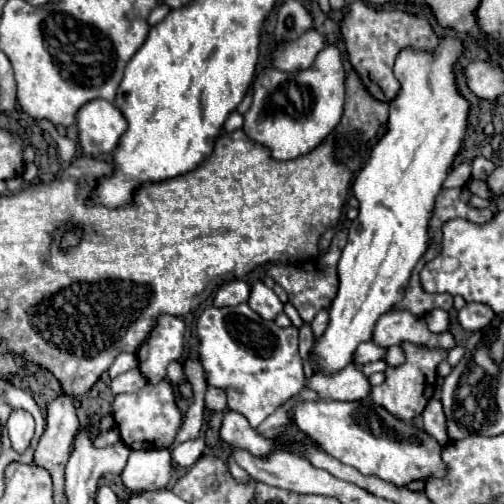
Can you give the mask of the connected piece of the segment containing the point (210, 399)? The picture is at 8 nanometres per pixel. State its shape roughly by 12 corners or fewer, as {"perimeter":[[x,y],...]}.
{"perimeter":[[209,386],[205,408],[227,410],[227,396],[221,388]]}

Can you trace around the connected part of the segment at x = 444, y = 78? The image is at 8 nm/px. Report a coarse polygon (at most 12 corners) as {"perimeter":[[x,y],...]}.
{"perimeter":[[463,44],[403,50],[387,134],[353,192],[329,328],[311,358],[353,362],[427,250],[461,148]]}

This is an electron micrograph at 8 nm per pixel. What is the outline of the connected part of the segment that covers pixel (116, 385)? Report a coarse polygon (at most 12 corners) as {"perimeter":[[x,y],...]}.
{"perimeter":[[137,368],[113,378],[113,396],[137,392],[147,380]]}

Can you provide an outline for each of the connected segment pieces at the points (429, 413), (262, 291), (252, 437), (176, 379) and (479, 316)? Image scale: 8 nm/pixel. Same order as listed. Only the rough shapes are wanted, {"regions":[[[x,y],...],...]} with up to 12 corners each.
{"regions":[[[439,400],[423,412],[423,430],[445,446],[449,442]],[[253,282],[247,304],[265,320],[283,312],[277,294]],[[227,412],[221,438],[255,456],[277,450],[241,414]],[[171,362],[167,378],[173,386],[187,382],[183,366]],[[469,302],[459,310],[465,330],[485,328],[495,312],[487,304]]]}

